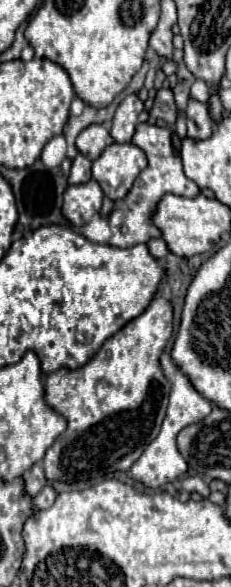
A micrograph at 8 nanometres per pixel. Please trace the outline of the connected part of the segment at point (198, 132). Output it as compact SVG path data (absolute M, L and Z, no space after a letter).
M191 98L187 106L187 136L193 140L201 140L209 138L209 134L211 134L209 110L205 104Z

